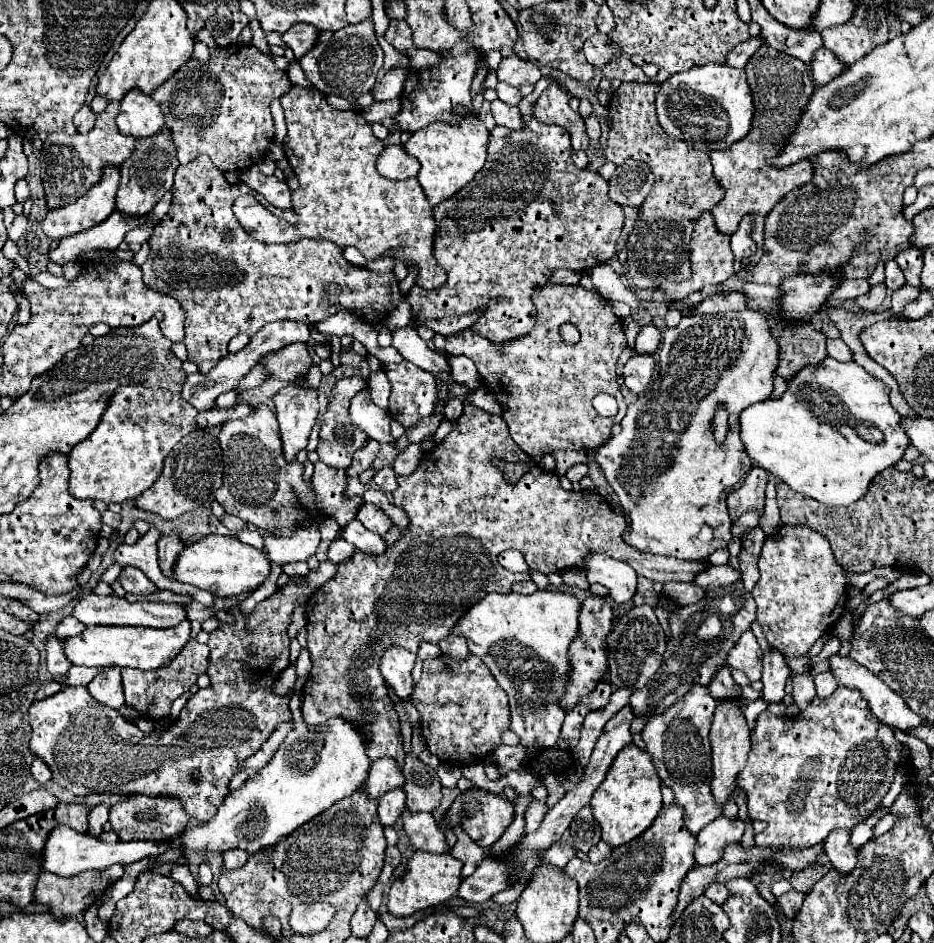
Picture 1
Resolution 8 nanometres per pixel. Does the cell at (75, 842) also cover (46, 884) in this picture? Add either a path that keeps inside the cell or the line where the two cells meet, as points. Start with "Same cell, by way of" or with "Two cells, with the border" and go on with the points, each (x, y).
Two cells, with the border (42, 872), (71, 878), (92, 870), (101, 872), (116, 864), (126, 866)

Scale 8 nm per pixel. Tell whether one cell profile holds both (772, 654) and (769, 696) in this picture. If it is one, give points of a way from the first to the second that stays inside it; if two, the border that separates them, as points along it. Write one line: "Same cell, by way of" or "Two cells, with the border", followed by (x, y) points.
Same cell, by way of (775, 668), (774, 679)

